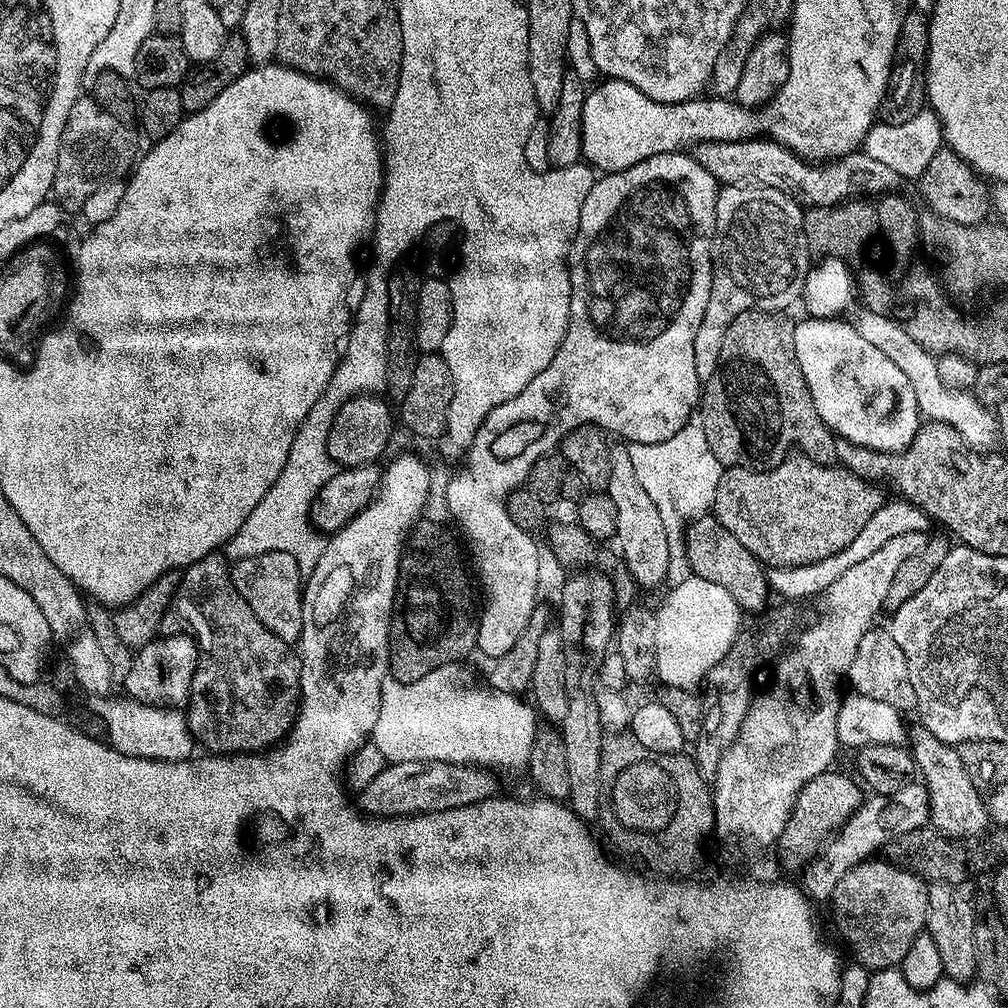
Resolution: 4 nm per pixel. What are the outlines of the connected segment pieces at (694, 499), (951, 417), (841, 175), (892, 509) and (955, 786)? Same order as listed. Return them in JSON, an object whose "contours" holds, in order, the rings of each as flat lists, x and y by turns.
{"contours":[[[689,422,682,430,678,430,678,434,674,434,674,438,666,438,666,442,628,444,627,449,634,474,638,474,638,482,642,482,642,488,646,494,650,494,662,514,670,546,670,569,673,573,687,573,686,522,712,512,714,494,718,490,722,471,718,458,714,458,714,450,710,450,710,442,706,442,703,423]],[[856,306,851,309,848,320,870,346,877,347,898,370,902,371,907,382,913,387,915,401,918,402,923,417,927,419,929,417,932,419,929,421,954,431,959,441,971,451,984,454,995,449,993,447,1000,440,995,413,987,405,983,405,975,393,945,387,938,376,935,356,931,352,924,351,922,346,918,346,918,342,914,341,914,338,911,338,895,319,875,314,863,306]],[[753,138,750,140,735,140,734,142,718,142,705,140,695,145,696,160,721,185,726,184,761,184,770,186,801,206,829,208,849,199,852,180,860,180,863,176,872,176,872,180,881,189,881,193,893,191,896,183,901,183,901,176,890,166,882,166,874,162,863,150,857,150,839,156,836,160,813,162,797,156,796,153,783,148,775,140]],[[903,498,895,499,889,504,888,501,881,503,880,508,874,514,870,514,866,526,862,526,862,530,858,530,854,542,850,542,850,546,838,550,838,554,830,554,830,558,822,558,818,562,810,562,793,568,769,567,766,572,769,589,775,595,777,592,778,595,784,596,780,598,788,602,801,602,800,600,806,599,807,596,819,597,830,586,830,582,836,582,842,574,846,574,846,570,850,570,850,566,854,566,854,562,862,562,862,558,870,558,870,554,874,554,874,550,882,550,882,546,886,546,886,542,890,538,927,533,930,518,924,509]],[[916,726,913,732,911,729,910,751,919,779,928,791,928,805,935,812,936,824,956,835,980,832,984,827,986,800,981,789,970,778,970,774,966,774,966,766,962,766,959,751,953,745,934,738,934,734,930,734,930,730,923,726]]]}

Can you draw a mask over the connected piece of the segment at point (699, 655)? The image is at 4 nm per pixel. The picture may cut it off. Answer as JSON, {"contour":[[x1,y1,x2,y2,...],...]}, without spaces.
{"contour":[[695,574,681,580,655,613,654,672,663,685,697,691,710,670,721,662,740,636,743,613,724,586]]}

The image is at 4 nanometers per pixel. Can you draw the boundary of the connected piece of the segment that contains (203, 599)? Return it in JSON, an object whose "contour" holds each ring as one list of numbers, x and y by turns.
{"contour":[[219,551,211,552,206,558,202,558,198,562,191,564,188,568,183,569,180,585,176,591,174,612,177,612,192,627,190,632,200,652,200,663,197,666,197,672,194,674,192,692,189,694,186,703,186,719,193,737,199,743,201,740,208,747,205,749,209,753,249,754,248,752,256,751,256,753,259,753,261,749,267,750,281,743,287,737,288,733,292,731,292,724,296,720,296,715,300,713,300,658,289,641,278,638,273,632,266,630,266,626,262,626,259,615,252,612,246,602,246,598,242,598,242,594,238,594,238,590,232,581,229,561,223,555,220,557,220,555,221,553]]}

